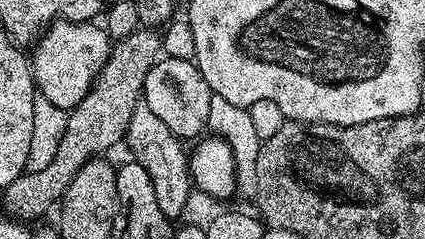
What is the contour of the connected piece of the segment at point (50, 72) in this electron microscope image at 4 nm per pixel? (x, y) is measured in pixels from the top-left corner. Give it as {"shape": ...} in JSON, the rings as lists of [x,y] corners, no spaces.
{"shape":[[[67,19],[58,20],[52,23],[38,40],[34,48],[35,56],[30,56],[31,73],[35,77],[38,94],[53,101],[53,105],[57,105],[62,111],[70,112],[72,107],[79,104],[81,97],[89,93],[95,78],[99,76],[111,55],[111,36],[102,26],[95,26],[99,25],[94,22],[71,23]]]}

